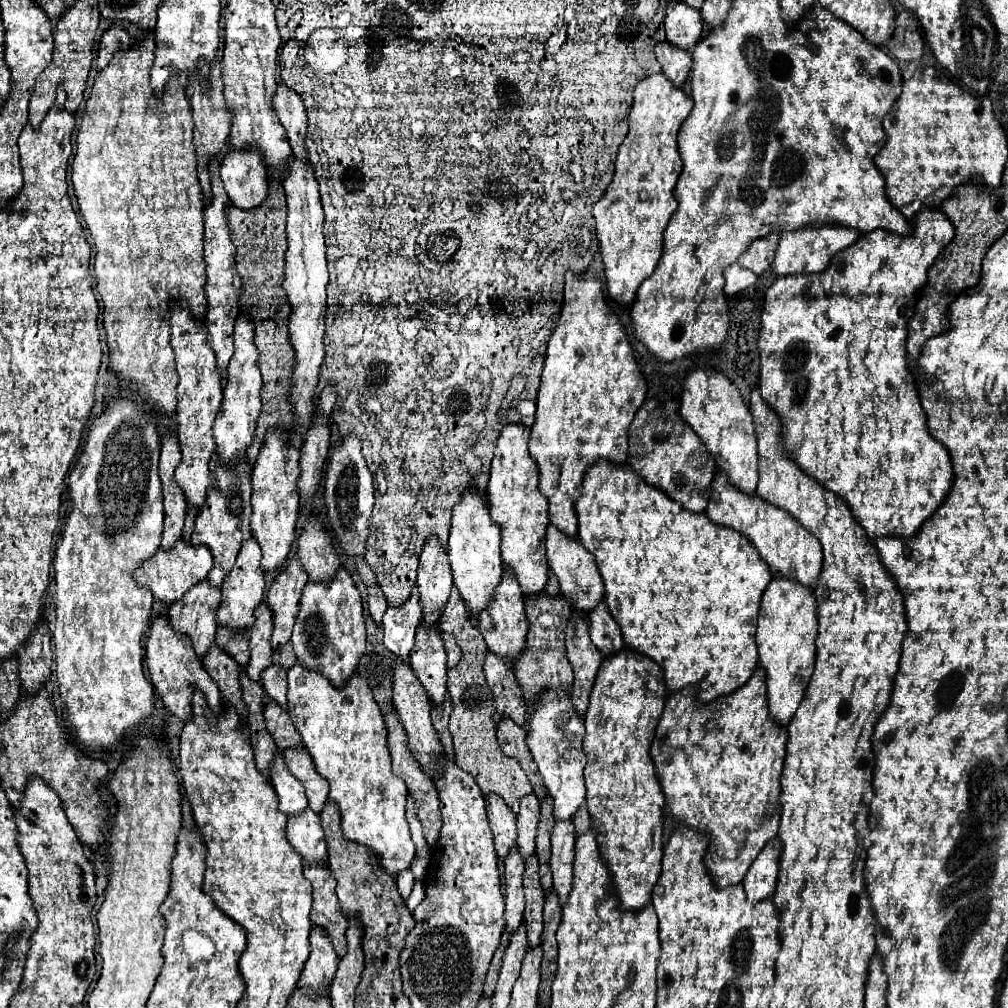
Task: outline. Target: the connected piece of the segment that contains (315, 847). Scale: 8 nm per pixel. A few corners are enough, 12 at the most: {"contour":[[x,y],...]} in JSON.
{"contour":[[307,808],[289,818],[287,840],[315,866],[327,846],[319,814]]}

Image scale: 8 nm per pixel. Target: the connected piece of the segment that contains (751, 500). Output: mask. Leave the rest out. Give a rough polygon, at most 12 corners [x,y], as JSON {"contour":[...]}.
{"contour":[[715,474],[705,514],[733,528],[773,576],[821,574],[819,540]]}

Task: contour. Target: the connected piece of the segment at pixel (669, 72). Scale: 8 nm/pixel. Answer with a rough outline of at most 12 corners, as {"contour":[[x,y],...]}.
{"contour":[[655,46],[663,74],[675,88],[683,88],[691,54],[669,46]]}

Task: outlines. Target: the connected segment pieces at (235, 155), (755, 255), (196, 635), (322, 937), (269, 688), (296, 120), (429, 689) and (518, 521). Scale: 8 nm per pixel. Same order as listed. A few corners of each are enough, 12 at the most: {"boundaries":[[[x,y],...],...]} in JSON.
{"boundaries":[[[229,150],[221,180],[241,210],[267,198],[267,170],[257,150]],[[779,236],[755,240],[737,260],[739,266],[763,274],[775,256]],[[207,580],[169,608],[171,626],[199,658],[215,642],[221,590]],[[313,926],[311,954],[299,988],[311,1000],[323,998],[335,976],[339,958],[331,940]],[[263,670],[265,692],[287,710],[287,670]],[[279,84],[273,108],[293,154],[307,158],[307,112],[297,92]],[[419,626],[411,668],[433,706],[447,694],[439,626]],[[529,428],[497,438],[487,500],[521,592],[545,590],[547,498]]]}

